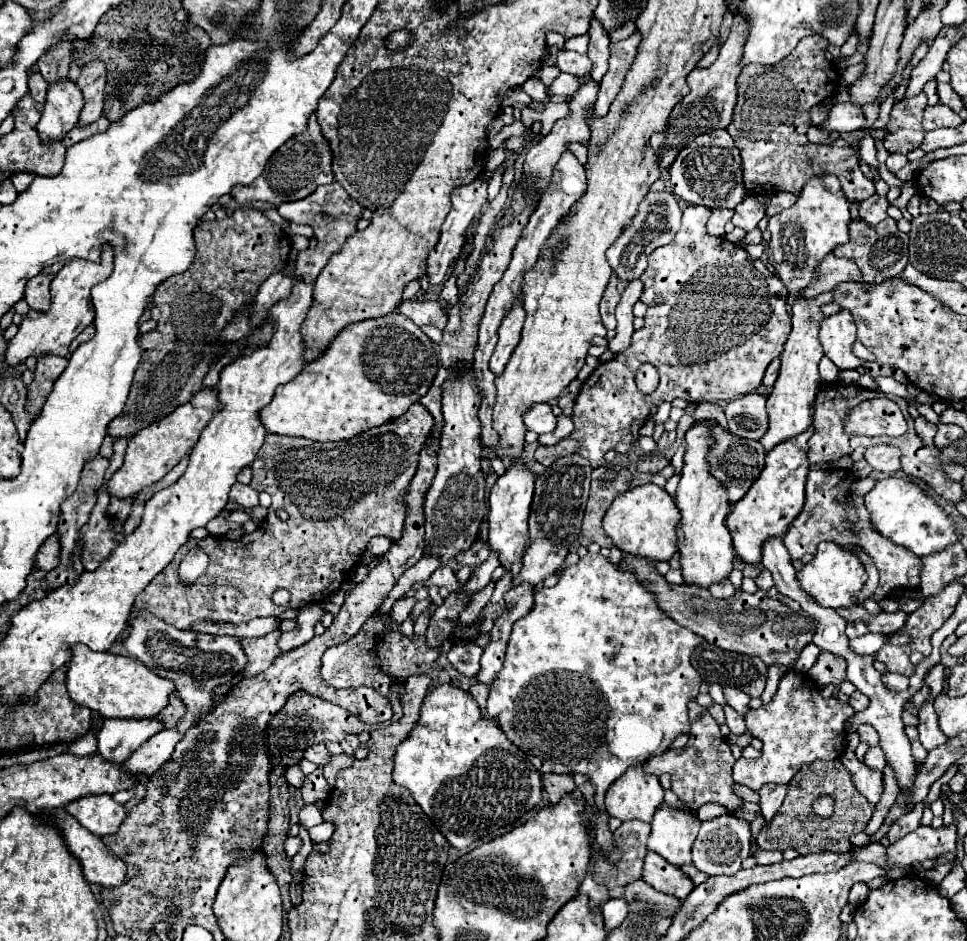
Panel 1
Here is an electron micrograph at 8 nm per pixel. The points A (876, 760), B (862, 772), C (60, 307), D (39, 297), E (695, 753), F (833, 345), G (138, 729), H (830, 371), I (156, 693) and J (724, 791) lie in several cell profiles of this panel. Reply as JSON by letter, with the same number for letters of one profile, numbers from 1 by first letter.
{"A":1,"B":2,"C":3,"D":4,"E":5,"F":6,"G":7,"H":8,"I":9,"J":5}

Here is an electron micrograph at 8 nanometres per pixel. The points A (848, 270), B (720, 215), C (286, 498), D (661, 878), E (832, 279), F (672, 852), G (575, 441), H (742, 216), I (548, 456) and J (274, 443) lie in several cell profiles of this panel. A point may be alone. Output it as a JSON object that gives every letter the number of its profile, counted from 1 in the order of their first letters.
{"A":1,"B":2,"C":3,"D":4,"E":1,"F":5,"G":6,"H":7,"I":6,"J":3}

